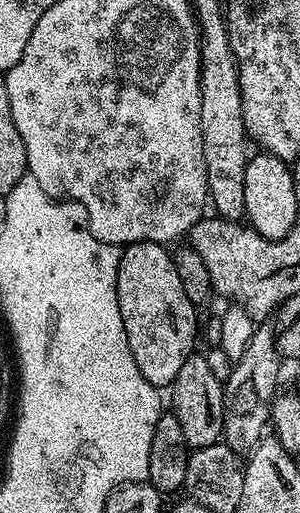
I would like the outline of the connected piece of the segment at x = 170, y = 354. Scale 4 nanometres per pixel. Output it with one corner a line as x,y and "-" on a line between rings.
161,243
123,246
118,256
116,293
124,333
128,333
128,345
132,349
132,357
136,357
136,369
140,369
140,373
144,373
144,381
154,387
169,388
184,361
195,354
194,338
197,340
200,335
199,312
192,301
188,301
188,293
184,293
173,254

